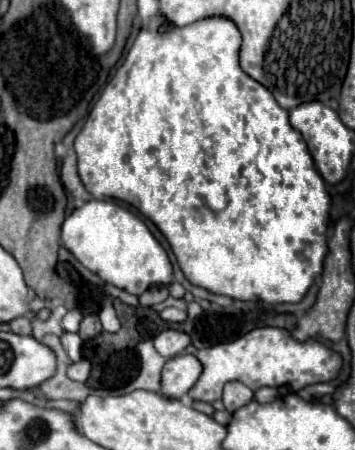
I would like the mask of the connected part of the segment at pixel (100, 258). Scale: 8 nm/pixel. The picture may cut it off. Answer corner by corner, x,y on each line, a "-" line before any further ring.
88,200
76,208
62,224
62,242
82,266
126,292
140,296
150,286
172,282
172,264
166,250
140,218
112,202

